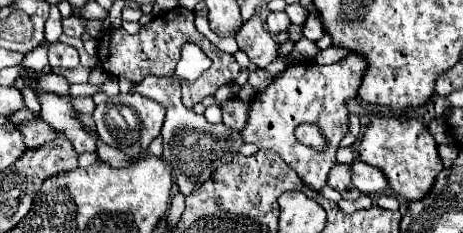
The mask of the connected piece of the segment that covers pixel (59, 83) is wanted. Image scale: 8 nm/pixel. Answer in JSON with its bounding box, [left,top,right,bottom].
[37,74,69,96]

